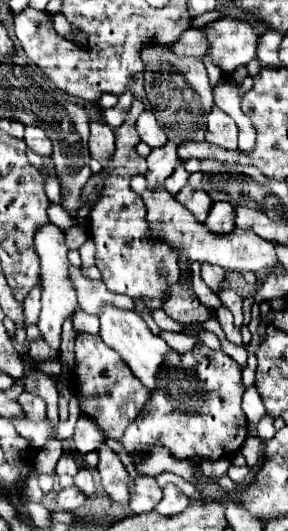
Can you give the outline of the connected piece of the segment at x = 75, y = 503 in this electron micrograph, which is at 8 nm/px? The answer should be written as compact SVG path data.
M68 487L68 489L62 489L56 497L56 503L58 503L58 509L62 511L74 511L78 509L82 503L86 501L86 497L82 495L82 491L78 487Z

